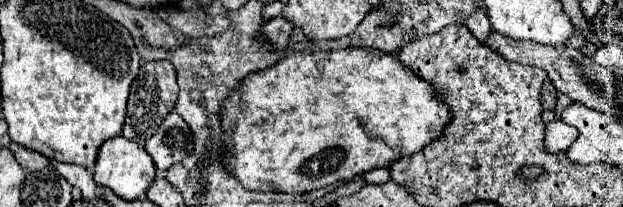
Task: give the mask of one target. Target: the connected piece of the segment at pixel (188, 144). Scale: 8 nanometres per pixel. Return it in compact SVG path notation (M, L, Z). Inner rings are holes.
M168 113L158 133L146 141L144 149L152 155L156 169L166 171L174 163L184 161L194 151L194 135L188 123L176 113Z

